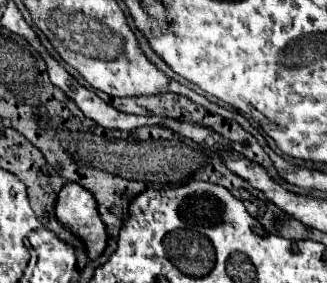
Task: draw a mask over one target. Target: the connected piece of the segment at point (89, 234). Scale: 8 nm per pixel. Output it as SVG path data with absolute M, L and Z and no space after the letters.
M68 183L56 201L56 217L70 231L74 231L86 243L88 257L94 261L106 249L108 233L104 221L100 219L96 199L78 183Z

